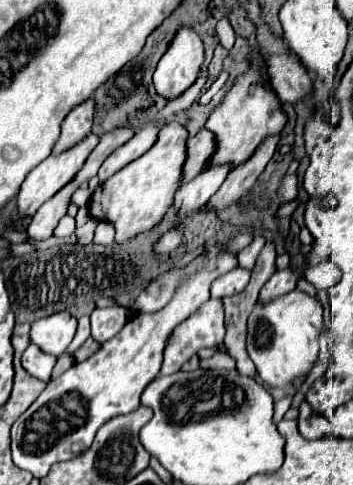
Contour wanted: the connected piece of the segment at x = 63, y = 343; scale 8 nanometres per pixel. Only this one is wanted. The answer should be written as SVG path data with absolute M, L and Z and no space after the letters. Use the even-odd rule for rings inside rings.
M56 312L52 316L32 322L30 342L36 344L42 352L52 356L62 356L76 334L78 322L70 312Z

